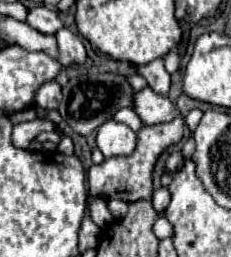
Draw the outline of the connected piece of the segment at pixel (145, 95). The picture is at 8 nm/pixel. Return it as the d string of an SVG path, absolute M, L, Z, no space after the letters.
M150 87L138 91L134 97L134 103L136 103L134 111L138 113L144 125L158 125L180 117L178 107L166 95L154 93Z

